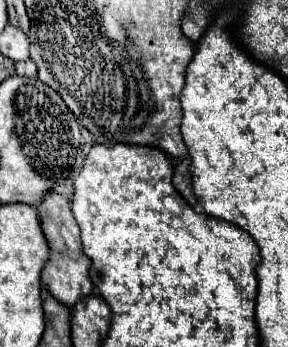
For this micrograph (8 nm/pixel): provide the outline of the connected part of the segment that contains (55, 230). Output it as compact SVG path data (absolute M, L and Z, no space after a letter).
M51 192L37 206L37 210L41 214L41 226L45 230L45 238L47 238L49 248L51 248L51 258L45 264L45 270L43 270L43 284L49 288L49 292L61 304L73 308L79 300L85 300L87 296L93 294L93 282L91 282L91 276L89 276L91 260L81 250L79 226L77 226L73 214L71 214L71 204L63 196Z

